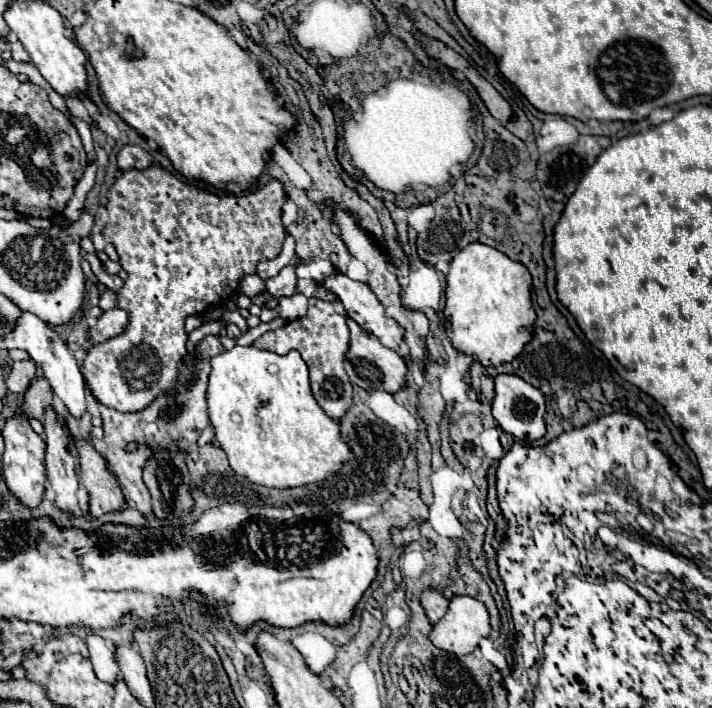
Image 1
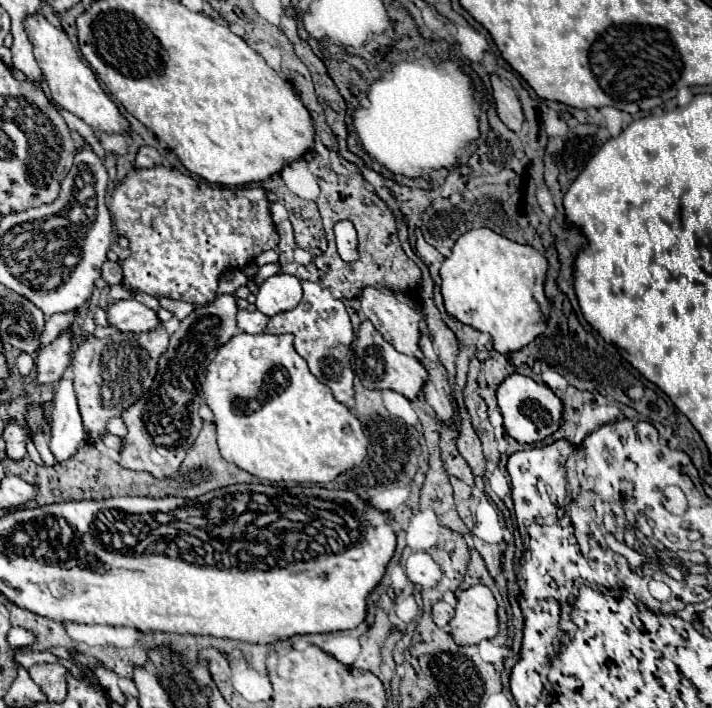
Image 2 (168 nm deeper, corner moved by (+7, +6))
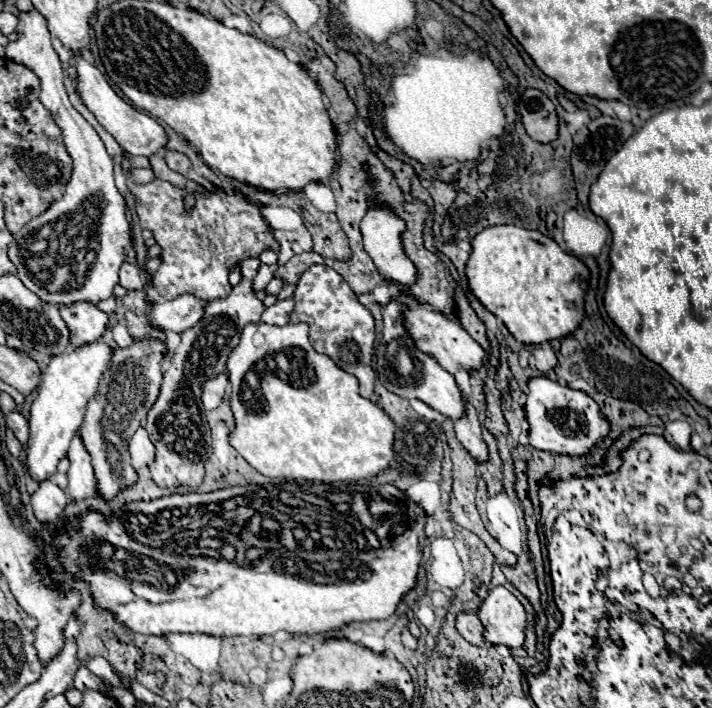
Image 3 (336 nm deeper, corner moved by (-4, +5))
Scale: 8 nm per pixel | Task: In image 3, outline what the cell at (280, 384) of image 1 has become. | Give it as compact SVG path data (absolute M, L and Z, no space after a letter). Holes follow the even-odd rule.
M246 325L240 343L228 355L226 375L232 385L230 405L236 419L236 429L230 433L230 445L262 475L276 479L294 479L298 483L358 481L378 475L392 461L392 441L396 427L376 403L360 397L356 377L344 373L342 369L336 369L330 357L324 357L312 349L308 341L308 325ZM244 391L254 391L256 395L260 395L260 405L256 405L258 409L254 407L252 397L244 399Z

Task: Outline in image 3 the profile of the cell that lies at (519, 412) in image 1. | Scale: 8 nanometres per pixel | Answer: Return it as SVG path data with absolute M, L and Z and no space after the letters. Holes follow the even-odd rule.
M534 377L528 381L524 411L530 425L530 445L552 453L586 455L588 449L594 443L602 441L604 435L610 431L610 425L600 415L598 405L586 393L564 387L556 381L550 381L548 377Z

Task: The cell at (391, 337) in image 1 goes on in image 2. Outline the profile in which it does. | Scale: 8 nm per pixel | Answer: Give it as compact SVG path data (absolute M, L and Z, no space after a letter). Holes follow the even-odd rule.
M365 288L359 296L359 312L365 314L373 326L377 330L381 330L381 334L385 336L387 342L391 342L399 352L407 354L407 356L415 356L417 360L423 360L423 352L419 346L419 338L421 338L421 314L415 312L409 304L401 302L393 292L385 292L385 290L377 290L377 288Z

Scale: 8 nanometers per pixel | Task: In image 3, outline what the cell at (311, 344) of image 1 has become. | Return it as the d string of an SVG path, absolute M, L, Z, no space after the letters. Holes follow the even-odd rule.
M312 265L300 277L294 291L294 311L290 315L292 323L308 323L310 343L318 353L328 355L338 369L354 375L360 385L360 395L370 399L374 393L374 319L370 311L356 299L348 283L326 265Z

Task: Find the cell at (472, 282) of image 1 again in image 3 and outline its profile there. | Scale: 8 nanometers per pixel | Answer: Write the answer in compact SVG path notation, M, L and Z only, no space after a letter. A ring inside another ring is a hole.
M494 225L484 229L472 239L472 253L466 263L466 277L472 295L508 327L518 343L540 345L552 339L560 339L568 333L574 333L582 321L586 267L580 259L562 251L556 241L542 235L540 231L520 229L516 225Z

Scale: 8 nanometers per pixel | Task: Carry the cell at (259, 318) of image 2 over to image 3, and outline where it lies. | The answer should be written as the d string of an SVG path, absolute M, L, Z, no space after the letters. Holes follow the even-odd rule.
M284 299L284 301L276 301L272 307L264 309L260 321L268 323L268 325L288 325L290 321L290 313L292 313L292 299Z

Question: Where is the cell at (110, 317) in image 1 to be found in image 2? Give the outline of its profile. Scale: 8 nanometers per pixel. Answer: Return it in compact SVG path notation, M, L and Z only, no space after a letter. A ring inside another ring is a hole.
M137 300L111 302L107 314L109 314L109 324L123 332L127 332L127 330L129 332L149 332L163 324L159 314L153 308L149 308Z

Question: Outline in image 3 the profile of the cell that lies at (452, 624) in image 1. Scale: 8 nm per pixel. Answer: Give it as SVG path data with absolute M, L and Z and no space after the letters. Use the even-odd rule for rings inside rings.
M490 589L476 615L484 625L482 635L488 643L506 647L520 647L524 643L526 613L520 601L508 589Z

